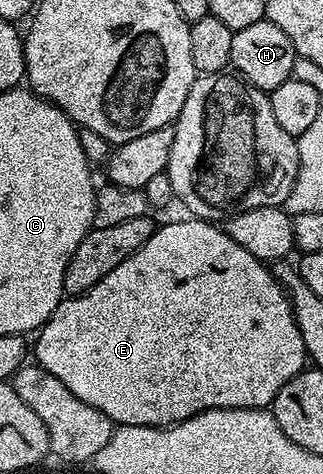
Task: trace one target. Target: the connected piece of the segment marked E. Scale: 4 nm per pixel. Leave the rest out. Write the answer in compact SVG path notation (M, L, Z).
M196 218L177 220L174 224L154 227L151 238L131 254L111 274L107 274L91 290L82 296L71 296L62 299L61 305L51 314L46 324L42 324L36 333L37 358L36 363L49 371L63 382L77 399L87 406L101 411L114 425L120 426L151 426L152 428L167 428L170 424L178 424L200 412L212 408L256 408L265 410L272 405L279 390L287 386L293 376L302 372L307 364L307 353L297 325L291 322L291 309L284 288L277 283L272 271L262 261L256 260L243 246L239 246L216 223Z

